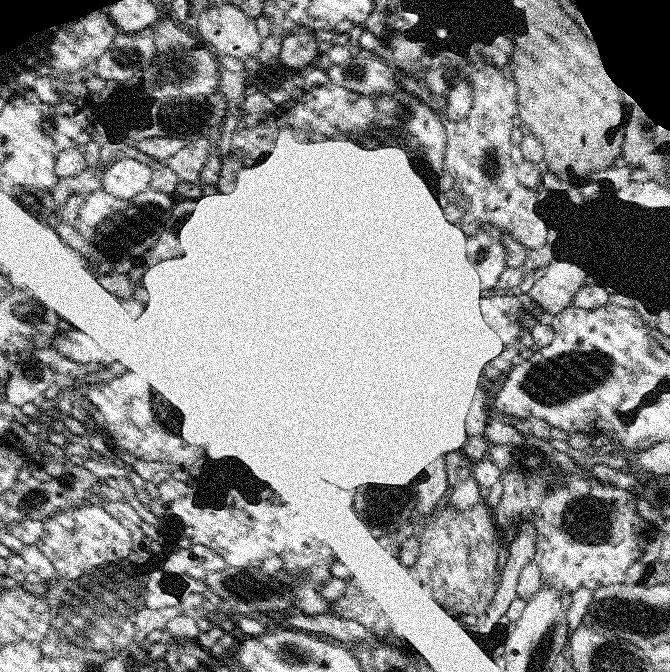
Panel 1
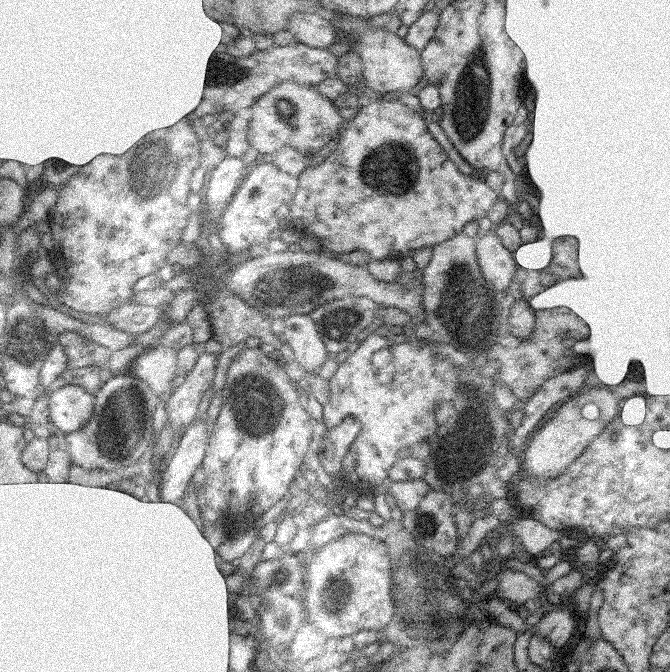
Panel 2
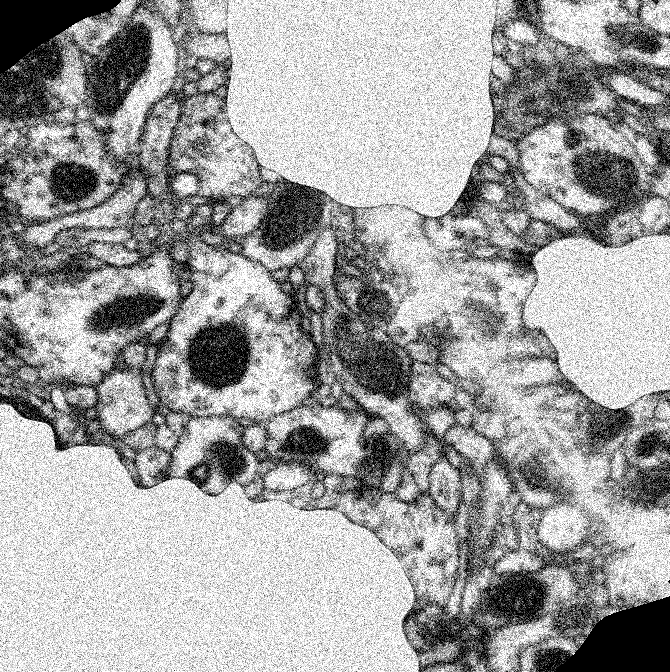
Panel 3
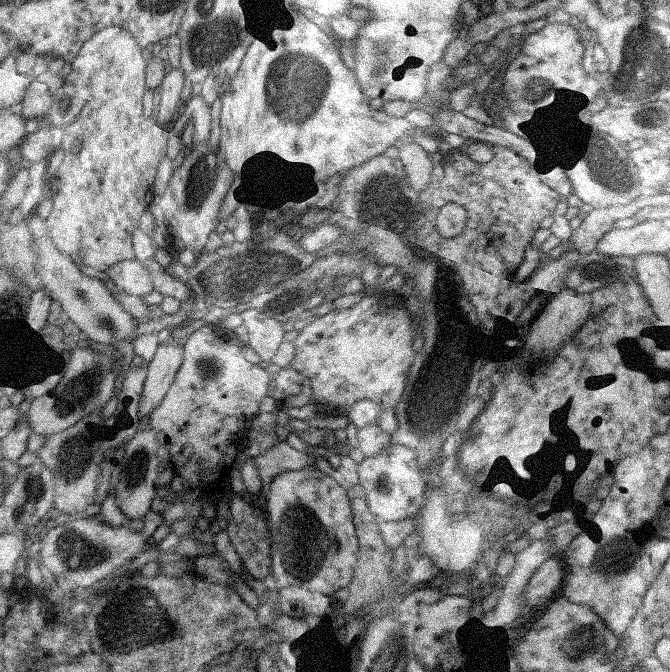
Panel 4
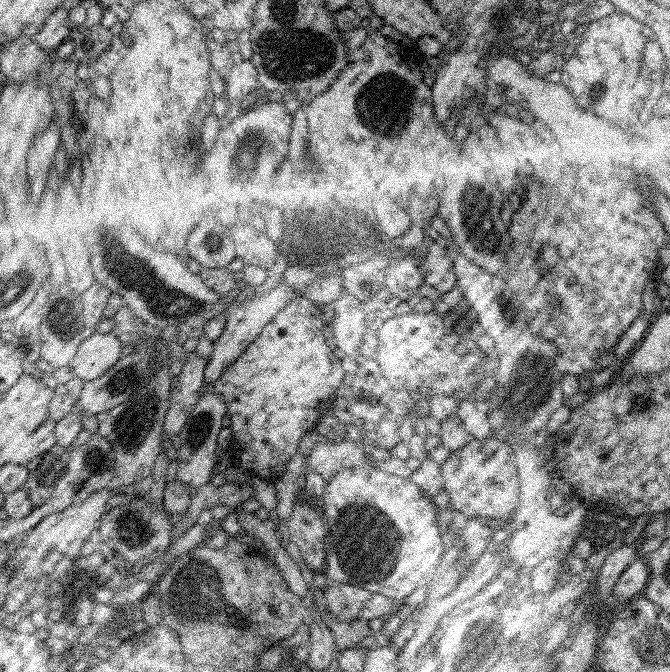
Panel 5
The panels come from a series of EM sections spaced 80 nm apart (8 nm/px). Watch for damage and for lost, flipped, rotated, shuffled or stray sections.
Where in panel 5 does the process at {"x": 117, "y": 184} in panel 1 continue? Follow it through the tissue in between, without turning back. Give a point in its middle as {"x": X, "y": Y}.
{"x": 98, "y": 356}

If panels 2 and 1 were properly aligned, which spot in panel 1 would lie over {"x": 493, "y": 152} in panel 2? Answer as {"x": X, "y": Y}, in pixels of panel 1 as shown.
{"x": 520, "y": 416}

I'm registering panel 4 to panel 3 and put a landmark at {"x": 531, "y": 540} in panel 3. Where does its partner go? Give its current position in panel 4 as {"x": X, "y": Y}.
{"x": 51, "y": 338}

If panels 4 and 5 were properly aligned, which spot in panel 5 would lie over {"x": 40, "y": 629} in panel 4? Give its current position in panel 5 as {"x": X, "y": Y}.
{"x": 110, "y": 607}

